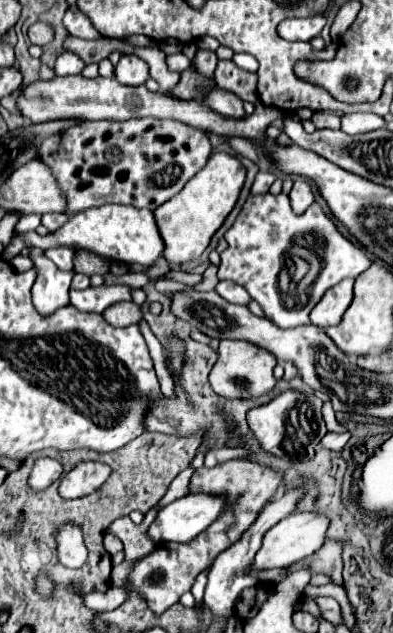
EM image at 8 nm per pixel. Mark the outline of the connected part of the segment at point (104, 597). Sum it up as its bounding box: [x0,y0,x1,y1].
[83,586,129,612]

